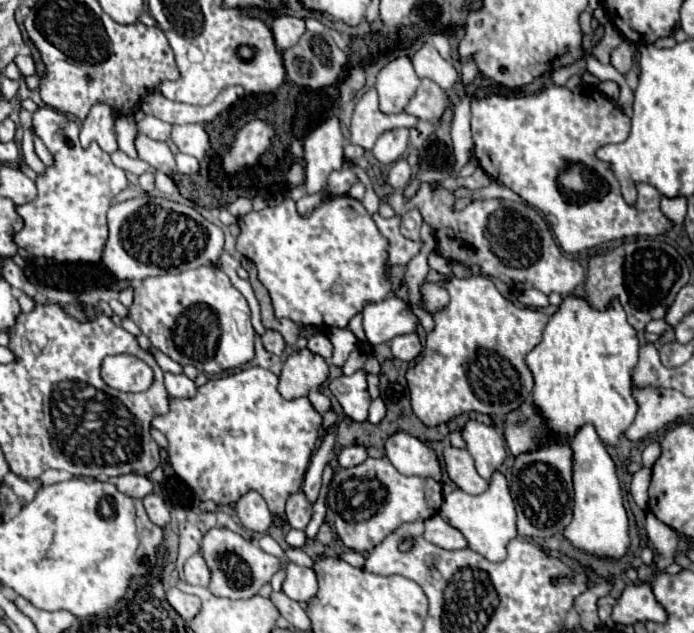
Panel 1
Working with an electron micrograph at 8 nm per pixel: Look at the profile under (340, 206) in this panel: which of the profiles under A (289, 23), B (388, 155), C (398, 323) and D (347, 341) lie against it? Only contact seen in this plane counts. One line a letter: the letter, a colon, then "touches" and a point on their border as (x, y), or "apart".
A: apart
B: apart
C: touches (375, 302)
D: touches (338, 327)

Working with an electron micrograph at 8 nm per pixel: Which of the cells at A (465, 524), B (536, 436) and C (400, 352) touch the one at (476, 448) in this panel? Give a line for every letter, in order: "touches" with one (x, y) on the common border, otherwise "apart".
A: touches (493, 474)
B: touches (505, 441)
C: apart

